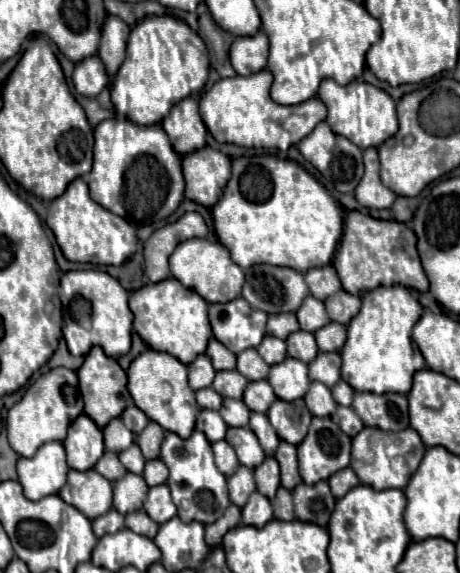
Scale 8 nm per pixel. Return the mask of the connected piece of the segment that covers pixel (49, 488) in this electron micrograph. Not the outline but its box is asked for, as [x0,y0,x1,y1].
[16,442,68,500]

